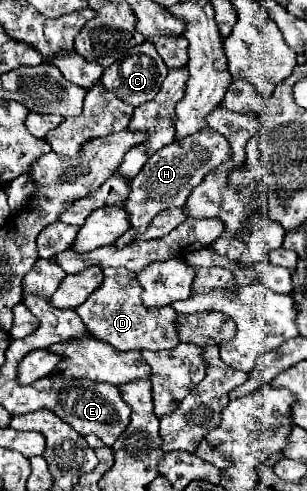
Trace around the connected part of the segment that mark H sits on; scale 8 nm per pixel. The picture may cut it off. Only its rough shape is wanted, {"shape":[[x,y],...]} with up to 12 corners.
{"shape":[[212,128],[146,162],[124,200],[130,236],[160,210],[182,208],[208,172],[232,158]]}

